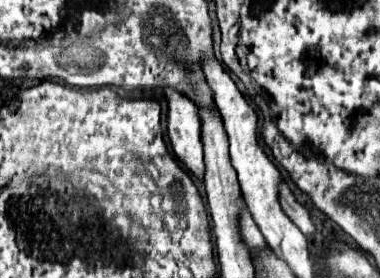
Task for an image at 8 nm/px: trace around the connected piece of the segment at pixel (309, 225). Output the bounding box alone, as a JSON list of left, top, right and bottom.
[279,183,315,237]

